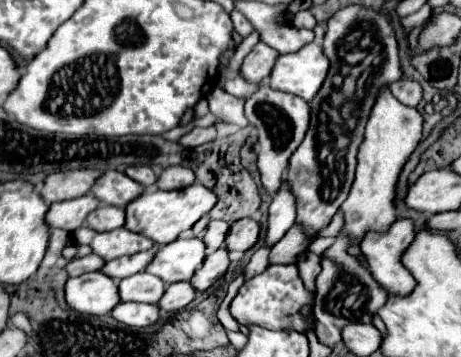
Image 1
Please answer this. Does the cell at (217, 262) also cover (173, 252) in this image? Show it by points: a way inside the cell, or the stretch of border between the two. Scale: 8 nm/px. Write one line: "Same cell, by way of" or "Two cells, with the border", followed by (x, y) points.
Two cells, with the border (189, 281), (194, 276), (194, 273), (201, 267), (201, 264), (203, 264), (203, 262), (205, 261), (205, 256), (207, 256), (207, 254)

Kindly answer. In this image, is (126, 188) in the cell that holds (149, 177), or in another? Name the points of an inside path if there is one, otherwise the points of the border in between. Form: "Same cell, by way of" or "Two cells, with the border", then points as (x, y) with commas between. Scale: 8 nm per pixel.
Two cells, with the border (124, 171), (126, 172), (126, 175), (128, 175), (128, 177), (131, 177), (134, 181), (137, 181), (138, 183), (144, 185), (146, 189)

